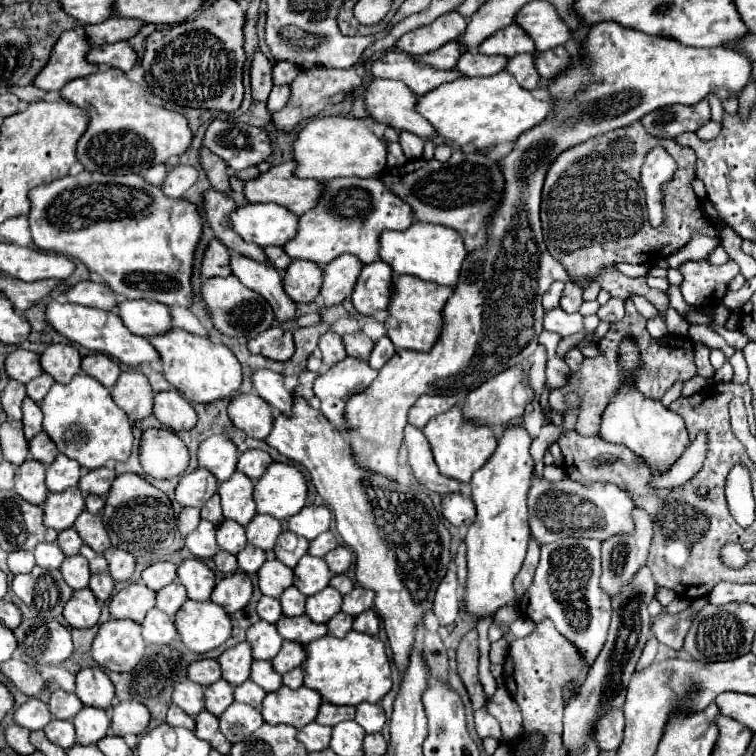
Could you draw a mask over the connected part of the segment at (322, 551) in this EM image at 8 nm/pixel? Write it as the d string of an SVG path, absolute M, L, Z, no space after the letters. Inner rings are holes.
M326 531L322 535L318 535L314 541L310 541L310 549L308 553L314 557L324 557L328 551L332 551L336 547L336 537L332 535L332 531Z

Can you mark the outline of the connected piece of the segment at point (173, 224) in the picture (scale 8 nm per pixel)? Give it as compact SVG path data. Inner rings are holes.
M82 171L76 177L66 175L50 185L42 185L30 193L30 201L32 209L28 219L36 247L80 259L92 273L98 273L116 295L124 299L146 299L178 307L192 305L194 253L202 237L202 217L194 203L166 197L160 187L150 185L140 175L114 177L92 171Z

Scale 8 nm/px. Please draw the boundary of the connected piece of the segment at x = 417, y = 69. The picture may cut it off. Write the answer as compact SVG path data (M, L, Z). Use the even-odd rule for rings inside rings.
M388 51L382 59L374 61L372 73L374 73L374 77L380 77L380 79L404 81L418 97L430 93L432 89L440 87L442 83L464 77L462 73L458 73L454 69L444 71L444 69L434 69L430 65L422 65L412 55L402 53L402 51Z

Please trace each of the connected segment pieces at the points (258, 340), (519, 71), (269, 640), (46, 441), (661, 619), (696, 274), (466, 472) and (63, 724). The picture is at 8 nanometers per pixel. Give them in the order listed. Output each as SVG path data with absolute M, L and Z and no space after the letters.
M270 327L268 331L250 339L248 347L252 353L274 361L288 361L294 355L294 339L286 327Z
M522 53L522 55L514 55L510 61L508 61L508 67L506 67L508 73L512 73L518 83L532 91L538 87L540 83L540 77L538 77L538 71L536 71L536 65L534 65L534 55L530 53Z
M258 621L252 627L248 627L246 641L252 647L254 659L272 659L282 645L282 637L278 635L276 625L266 621Z
M42 431L42 433L38 433L38 437L34 437L34 439L30 441L30 455L32 455L36 461L40 461L40 463L50 465L50 463L56 459L58 449L56 449L54 441Z
M696 599L695 602L684 609L678 615L662 613L652 619L652 633L658 637L660 643L668 645L674 651L680 651L684 645L684 639L692 624L692 617L696 611L704 606L704 599Z
M686 261L680 267L684 277L680 291L690 305L714 305L722 301L728 283L738 275L738 265L728 261L724 265L712 265L710 261Z
M458 405L450 411L440 413L438 417L430 419L422 431L424 431L424 435L432 447L432 453L434 453L434 459L436 459L440 473L446 477L458 479L462 483L468 483L472 473L478 471L490 459L490 455L496 449L494 429L488 425L480 425L480 423L466 419L462 413L462 407L458 407Z
M52 719L50 725L44 727L44 733L46 733L46 737L48 737L54 745L58 745L58 747L62 747L62 749L68 749L68 747L72 747L72 745L76 743L76 733L74 733L72 721Z

